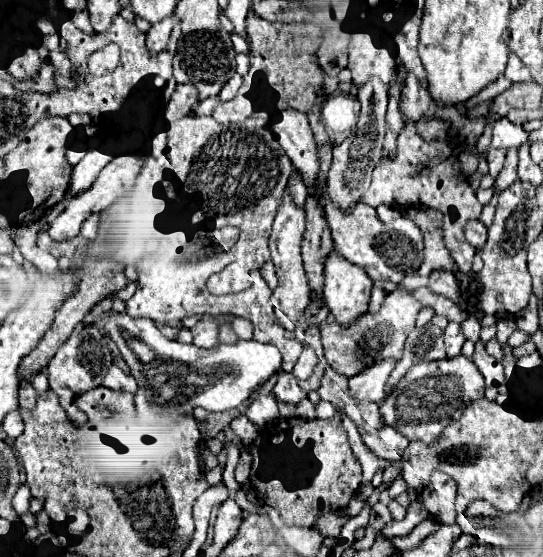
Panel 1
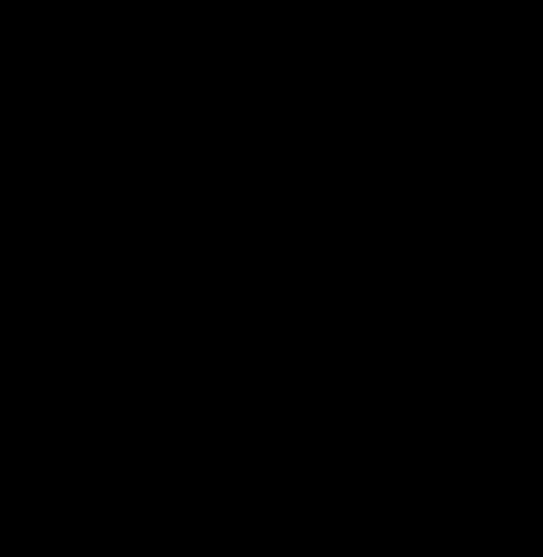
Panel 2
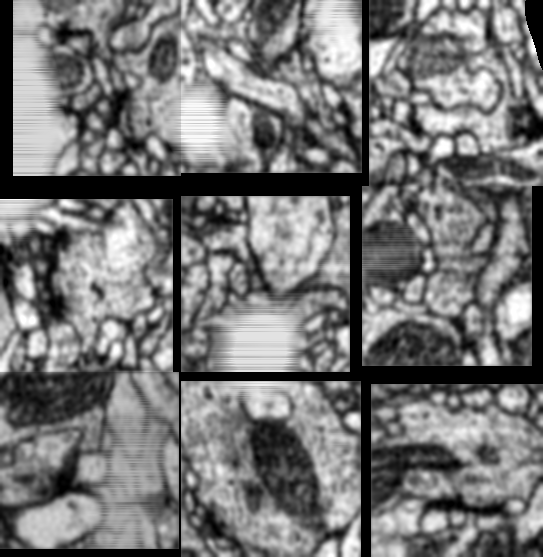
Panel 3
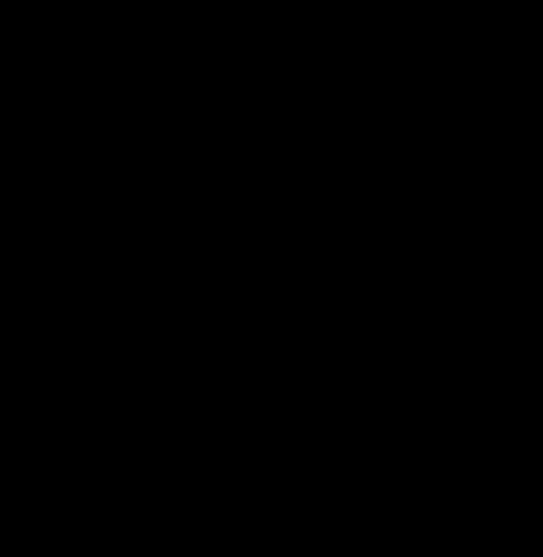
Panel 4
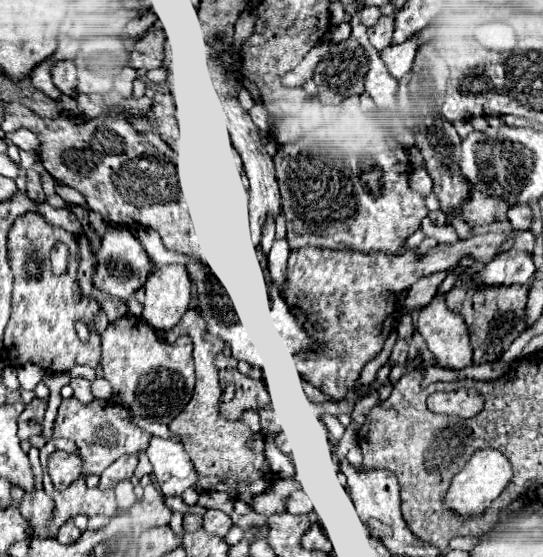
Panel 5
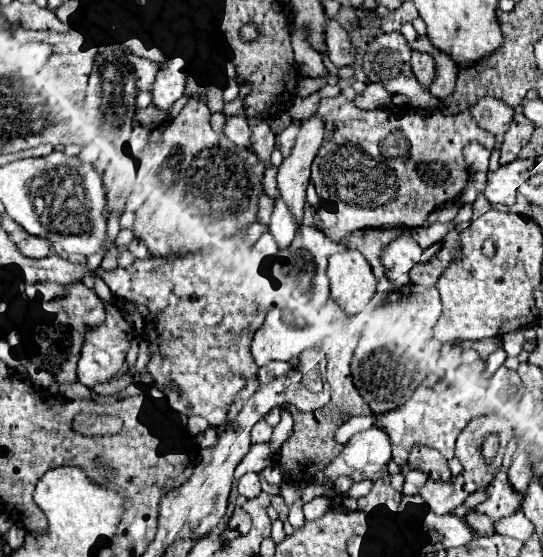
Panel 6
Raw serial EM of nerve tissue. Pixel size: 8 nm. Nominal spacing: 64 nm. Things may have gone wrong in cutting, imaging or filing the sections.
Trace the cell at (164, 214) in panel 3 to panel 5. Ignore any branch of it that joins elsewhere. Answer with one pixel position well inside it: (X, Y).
(158, 381)

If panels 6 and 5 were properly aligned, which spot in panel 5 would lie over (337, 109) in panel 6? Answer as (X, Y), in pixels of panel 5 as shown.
(164, 110)

